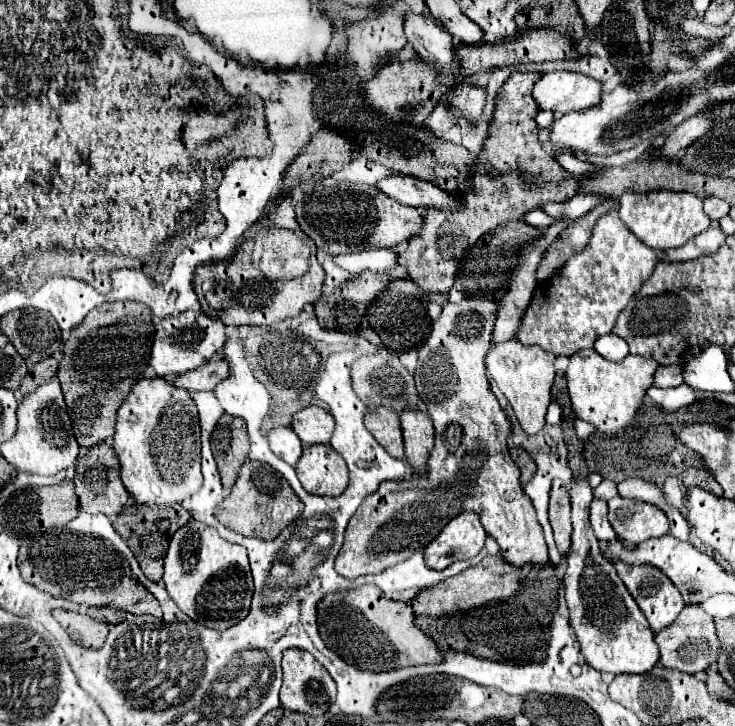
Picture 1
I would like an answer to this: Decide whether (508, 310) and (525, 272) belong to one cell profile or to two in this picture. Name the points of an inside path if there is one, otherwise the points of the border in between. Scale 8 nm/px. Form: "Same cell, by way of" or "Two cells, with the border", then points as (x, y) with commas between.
Same cell, by way of (508, 308)

